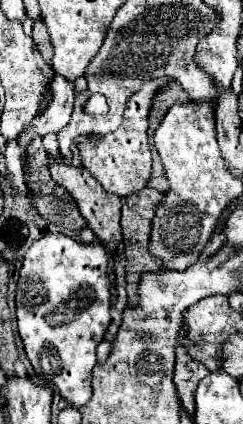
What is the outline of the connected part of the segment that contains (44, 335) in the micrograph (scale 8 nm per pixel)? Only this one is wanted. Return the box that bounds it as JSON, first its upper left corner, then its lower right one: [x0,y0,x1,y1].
[17,233,111,407]

